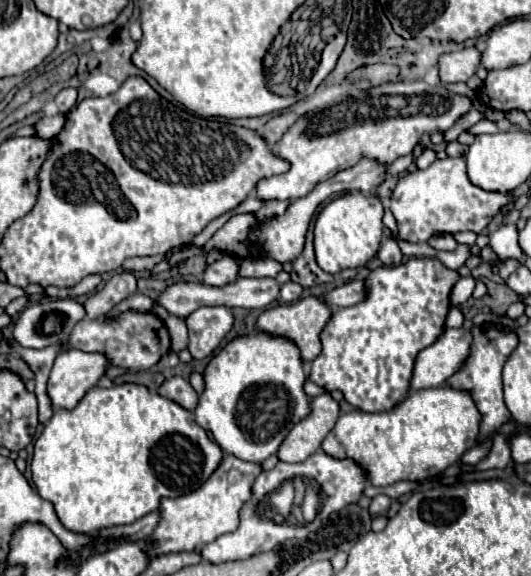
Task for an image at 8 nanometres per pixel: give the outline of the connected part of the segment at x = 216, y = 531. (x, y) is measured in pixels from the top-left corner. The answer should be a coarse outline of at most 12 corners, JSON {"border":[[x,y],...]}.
{"border":[[225,455],[191,495],[161,499],[153,559],[239,527],[261,473]]}

